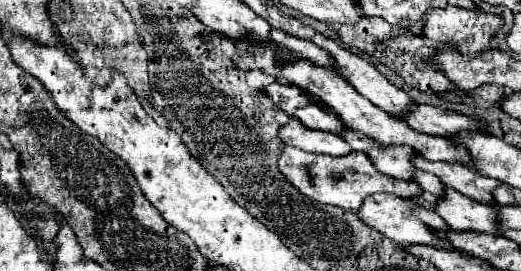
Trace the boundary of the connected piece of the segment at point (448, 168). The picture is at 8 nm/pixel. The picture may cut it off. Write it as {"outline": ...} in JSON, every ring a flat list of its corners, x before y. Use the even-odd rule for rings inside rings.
{"outline":[[416,154,416,168,436,174,442,184,462,192,464,196,468,196,480,204,490,204,494,200,492,190,496,186,500,186,498,180,478,176,474,170,470,170,468,166,458,164,458,162,428,162]]}

